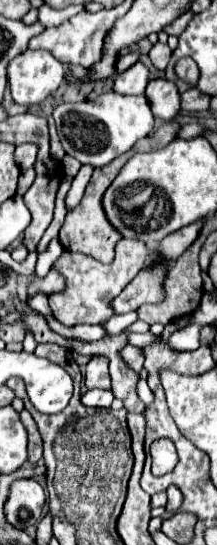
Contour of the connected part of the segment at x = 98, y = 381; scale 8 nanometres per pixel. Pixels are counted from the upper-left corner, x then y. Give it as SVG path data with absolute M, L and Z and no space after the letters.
M94 357L86 367L86 389L110 389L110 375L108 375L108 361L106 357Z

